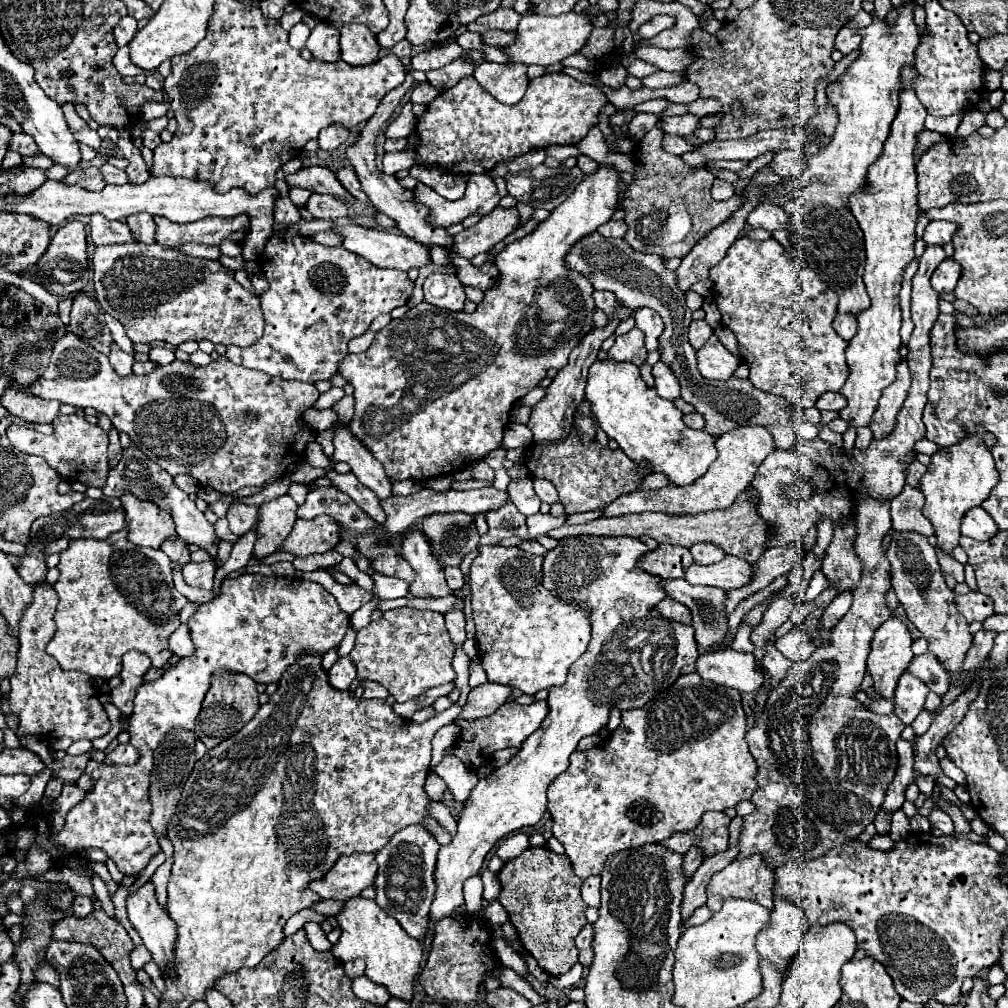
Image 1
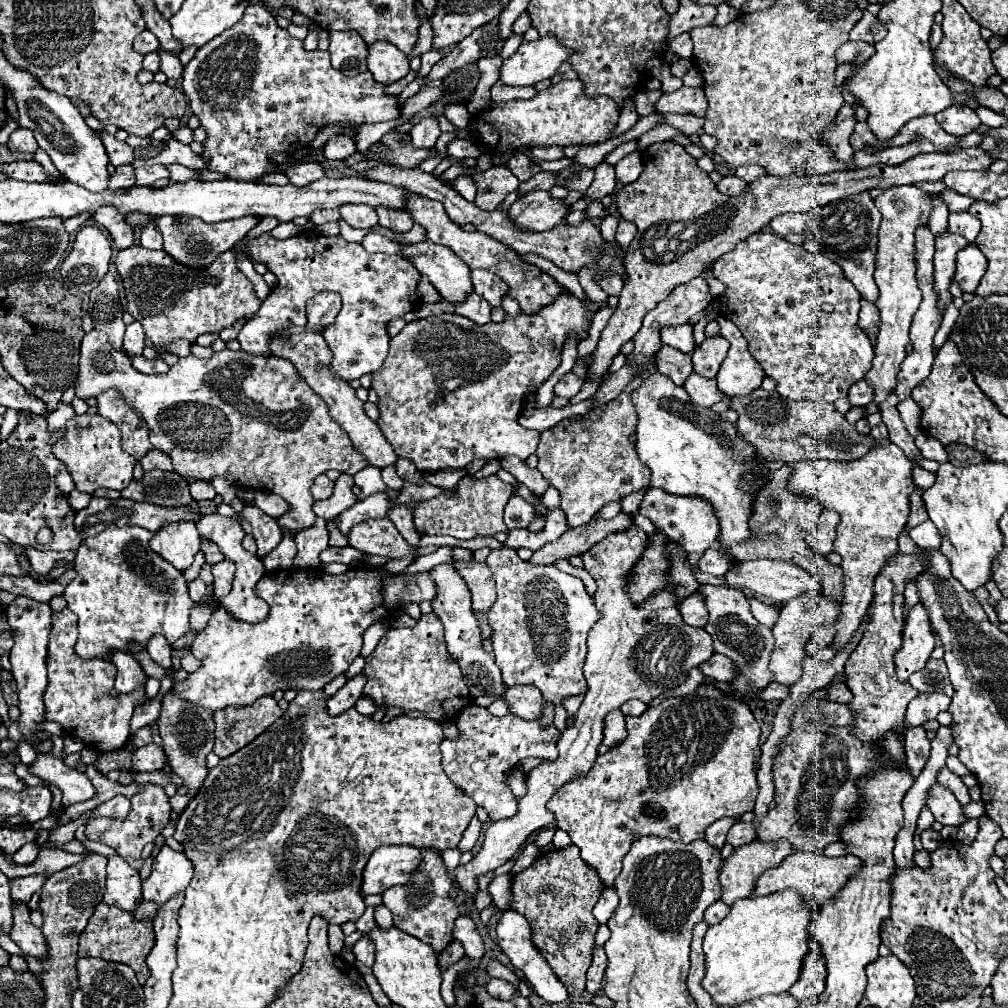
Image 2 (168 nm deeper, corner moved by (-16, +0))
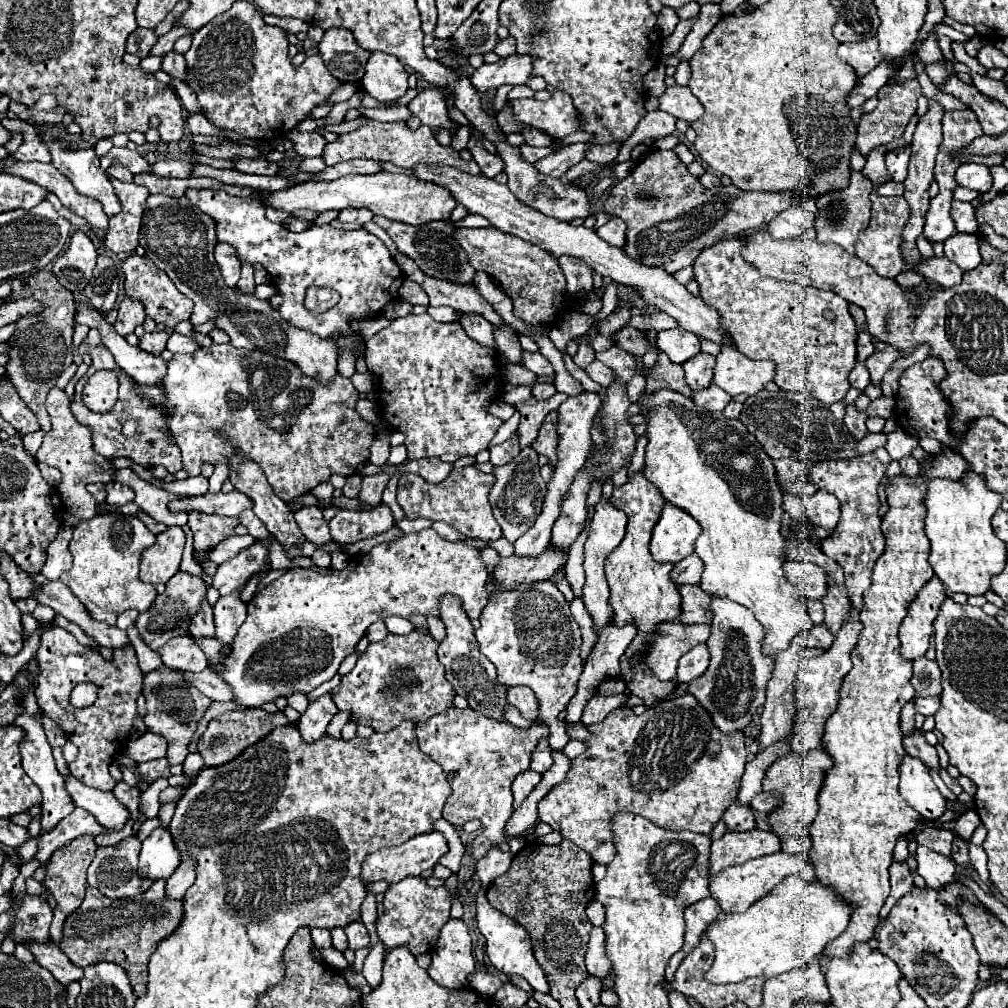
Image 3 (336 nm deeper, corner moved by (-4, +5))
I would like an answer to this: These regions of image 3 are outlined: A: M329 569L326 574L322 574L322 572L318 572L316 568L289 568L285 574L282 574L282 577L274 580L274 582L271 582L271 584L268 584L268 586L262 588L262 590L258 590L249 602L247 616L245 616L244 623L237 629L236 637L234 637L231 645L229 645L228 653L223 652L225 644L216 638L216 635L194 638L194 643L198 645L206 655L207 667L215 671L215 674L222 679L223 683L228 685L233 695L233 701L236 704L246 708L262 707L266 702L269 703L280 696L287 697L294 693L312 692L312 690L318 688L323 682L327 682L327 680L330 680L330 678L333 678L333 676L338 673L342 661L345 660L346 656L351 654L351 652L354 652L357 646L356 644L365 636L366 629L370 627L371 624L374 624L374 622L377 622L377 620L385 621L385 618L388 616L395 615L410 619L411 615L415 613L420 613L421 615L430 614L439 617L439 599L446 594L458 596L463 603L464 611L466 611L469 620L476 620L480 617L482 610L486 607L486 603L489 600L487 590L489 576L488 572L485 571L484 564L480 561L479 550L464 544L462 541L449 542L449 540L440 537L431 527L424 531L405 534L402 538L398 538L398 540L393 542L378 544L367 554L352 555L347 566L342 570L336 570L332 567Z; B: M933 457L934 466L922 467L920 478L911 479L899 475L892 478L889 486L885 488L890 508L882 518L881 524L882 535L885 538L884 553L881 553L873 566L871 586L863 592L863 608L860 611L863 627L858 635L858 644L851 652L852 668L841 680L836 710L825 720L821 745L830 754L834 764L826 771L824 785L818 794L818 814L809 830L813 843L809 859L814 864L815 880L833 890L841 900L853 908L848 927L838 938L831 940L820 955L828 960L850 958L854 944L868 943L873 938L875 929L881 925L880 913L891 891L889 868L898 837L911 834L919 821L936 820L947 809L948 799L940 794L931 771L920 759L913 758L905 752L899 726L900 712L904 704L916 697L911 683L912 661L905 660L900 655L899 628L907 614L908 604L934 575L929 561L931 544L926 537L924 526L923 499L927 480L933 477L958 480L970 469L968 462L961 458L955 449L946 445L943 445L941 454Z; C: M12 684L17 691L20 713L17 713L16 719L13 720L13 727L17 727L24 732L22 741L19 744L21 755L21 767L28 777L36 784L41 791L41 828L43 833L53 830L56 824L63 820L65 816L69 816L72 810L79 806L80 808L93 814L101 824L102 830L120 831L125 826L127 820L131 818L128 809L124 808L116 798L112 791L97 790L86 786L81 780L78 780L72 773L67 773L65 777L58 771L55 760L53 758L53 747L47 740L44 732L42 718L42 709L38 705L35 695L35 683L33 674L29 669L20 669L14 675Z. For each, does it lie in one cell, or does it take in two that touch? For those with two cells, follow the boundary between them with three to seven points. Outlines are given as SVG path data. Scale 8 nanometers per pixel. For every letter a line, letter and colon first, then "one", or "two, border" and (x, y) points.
A: one
B: two, border (906, 752), (900, 761), (898, 769), (898, 792), (923, 819)
C: two, border (65, 777), (65, 790), (75, 806)

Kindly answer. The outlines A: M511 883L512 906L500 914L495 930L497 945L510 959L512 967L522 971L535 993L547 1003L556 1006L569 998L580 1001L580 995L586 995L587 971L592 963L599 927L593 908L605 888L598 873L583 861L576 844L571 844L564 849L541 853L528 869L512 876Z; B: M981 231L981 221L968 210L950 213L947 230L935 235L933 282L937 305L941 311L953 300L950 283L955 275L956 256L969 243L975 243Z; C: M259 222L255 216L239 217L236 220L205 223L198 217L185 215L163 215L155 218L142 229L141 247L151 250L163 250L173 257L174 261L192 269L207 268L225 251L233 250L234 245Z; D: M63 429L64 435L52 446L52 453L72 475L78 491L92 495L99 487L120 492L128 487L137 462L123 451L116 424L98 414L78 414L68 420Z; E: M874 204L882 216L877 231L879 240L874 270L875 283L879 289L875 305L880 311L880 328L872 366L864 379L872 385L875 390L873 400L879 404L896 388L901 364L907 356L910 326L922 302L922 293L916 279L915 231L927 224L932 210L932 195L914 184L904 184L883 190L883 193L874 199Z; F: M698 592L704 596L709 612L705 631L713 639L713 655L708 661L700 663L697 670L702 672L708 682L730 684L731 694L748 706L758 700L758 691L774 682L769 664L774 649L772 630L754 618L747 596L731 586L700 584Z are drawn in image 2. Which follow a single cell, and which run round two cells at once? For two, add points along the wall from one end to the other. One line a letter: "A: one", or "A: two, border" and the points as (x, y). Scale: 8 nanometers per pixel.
A: two, border (511, 908), (519, 912), (527, 920), (531, 929), (533, 944), (567, 990), (569, 997)
B: two, border (946, 231), (960, 234), (968, 243)
C: two, border (155, 220), (154, 227), (160, 234), (163, 249)
D: one
E: one
F: two, border (715, 652), (724, 654), (733, 664), (734, 676), (728, 682)

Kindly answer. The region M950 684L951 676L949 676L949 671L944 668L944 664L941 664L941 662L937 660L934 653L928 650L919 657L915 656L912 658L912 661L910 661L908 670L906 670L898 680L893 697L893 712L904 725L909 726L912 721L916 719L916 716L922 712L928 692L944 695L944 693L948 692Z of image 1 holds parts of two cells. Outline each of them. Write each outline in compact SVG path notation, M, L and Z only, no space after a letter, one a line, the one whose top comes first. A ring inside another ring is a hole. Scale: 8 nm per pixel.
M929 650L919 657L912 658L908 670L913 676L919 677L920 680L924 681L924 684L928 686L929 692L934 692L938 695L944 695L944 693L948 692L951 684L949 671L944 668L944 664L937 660L936 655Z
M909 670L900 676L893 697L893 712L904 725L909 726L922 712L928 692L924 681Z

